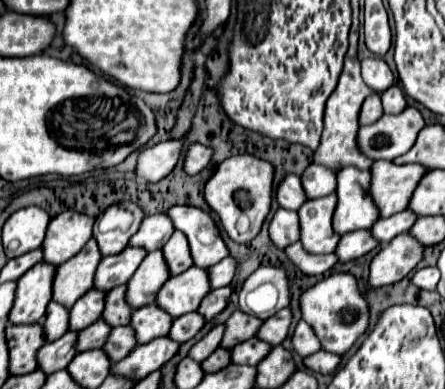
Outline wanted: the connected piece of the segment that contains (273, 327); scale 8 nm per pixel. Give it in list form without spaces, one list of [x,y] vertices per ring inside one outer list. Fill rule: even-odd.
[[[286,307],[286,309],[278,311],[274,317],[264,321],[264,325],[258,331],[258,337],[276,347],[288,337],[290,323],[292,323],[292,311],[290,311],[290,307]]]

